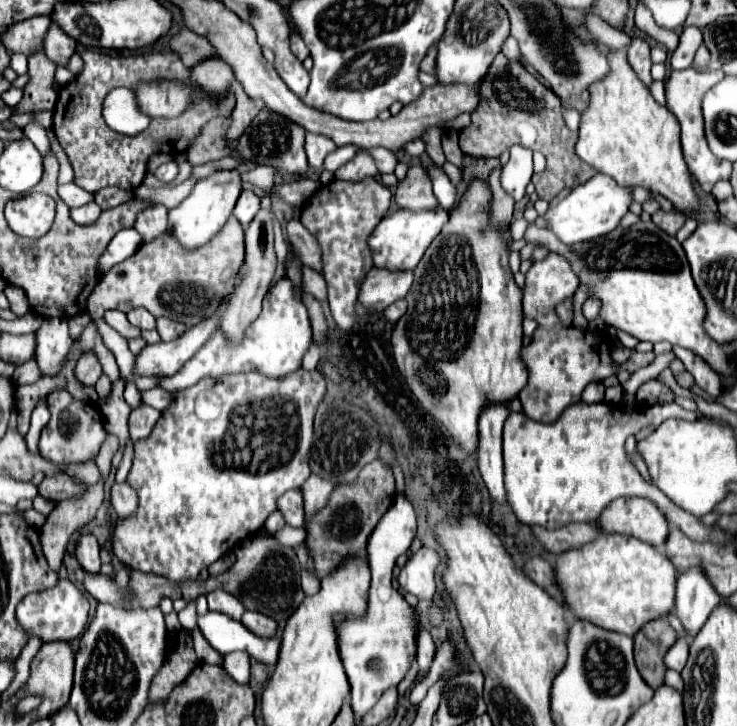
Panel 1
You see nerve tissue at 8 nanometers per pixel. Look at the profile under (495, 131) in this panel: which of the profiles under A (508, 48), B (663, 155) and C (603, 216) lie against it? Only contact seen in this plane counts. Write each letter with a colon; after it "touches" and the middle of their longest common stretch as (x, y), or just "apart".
A: touches (510, 59)
B: touches (579, 158)
C: touches (585, 181)

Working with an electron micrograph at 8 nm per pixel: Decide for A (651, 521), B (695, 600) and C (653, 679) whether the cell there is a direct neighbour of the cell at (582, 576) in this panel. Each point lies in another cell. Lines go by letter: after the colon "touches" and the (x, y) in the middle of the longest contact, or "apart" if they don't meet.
A: touches (636, 537)
B: touches (674, 591)
C: touches (648, 623)

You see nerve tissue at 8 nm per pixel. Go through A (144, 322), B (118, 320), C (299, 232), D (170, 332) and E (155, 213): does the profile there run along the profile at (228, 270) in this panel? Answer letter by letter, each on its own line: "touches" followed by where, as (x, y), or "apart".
A: touches (145, 309)
B: touches (114, 309)
C: apart
D: touches (173, 320)
E: touches (155, 238)

